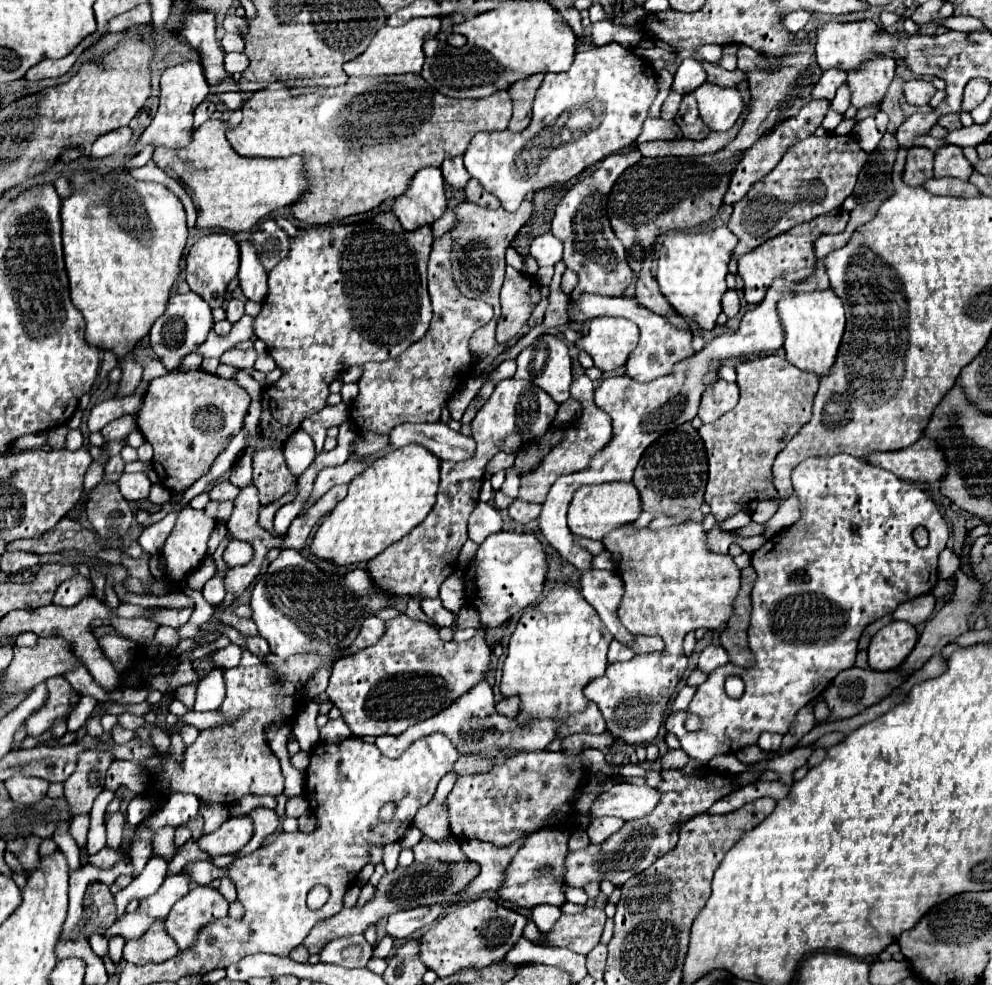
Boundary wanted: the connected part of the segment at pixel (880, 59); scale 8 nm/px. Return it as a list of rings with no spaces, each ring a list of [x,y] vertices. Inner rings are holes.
[[[874,53],[866,57],[858,69],[848,71],[848,87],[852,91],[852,105],[856,109],[882,103],[890,81],[894,79],[894,57]]]

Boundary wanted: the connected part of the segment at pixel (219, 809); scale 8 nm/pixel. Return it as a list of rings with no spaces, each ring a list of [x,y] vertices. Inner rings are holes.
[[[200,805],[200,813],[204,817],[204,833],[216,831],[230,817],[224,805]]]

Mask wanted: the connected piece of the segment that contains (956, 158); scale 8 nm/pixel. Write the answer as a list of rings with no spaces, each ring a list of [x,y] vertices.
[[[956,145],[940,147],[934,155],[934,177],[958,177],[962,181],[968,181],[970,177],[970,163],[964,157],[962,149]]]

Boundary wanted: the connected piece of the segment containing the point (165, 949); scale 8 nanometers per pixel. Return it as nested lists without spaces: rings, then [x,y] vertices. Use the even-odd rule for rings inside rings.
[[[156,919],[140,939],[128,941],[124,945],[124,959],[136,965],[144,965],[148,961],[166,961],[176,953],[178,945],[166,933],[164,919]]]

